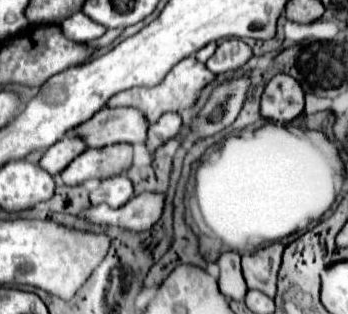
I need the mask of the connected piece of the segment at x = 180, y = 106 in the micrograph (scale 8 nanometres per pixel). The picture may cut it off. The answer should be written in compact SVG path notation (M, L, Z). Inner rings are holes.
M187 56L185 60L181 60L179 64L175 64L171 68L171 72L165 76L165 80L153 88L131 88L131 90L123 90L115 96L111 96L111 100L107 100L105 106L109 108L117 108L117 106L129 106L129 108L139 108L139 112L143 112L143 116L147 116L149 124L155 124L155 120L159 120L159 116L167 114L167 112L181 112L191 108L197 98L199 92L215 80L215 74L203 64L199 62L195 56Z

